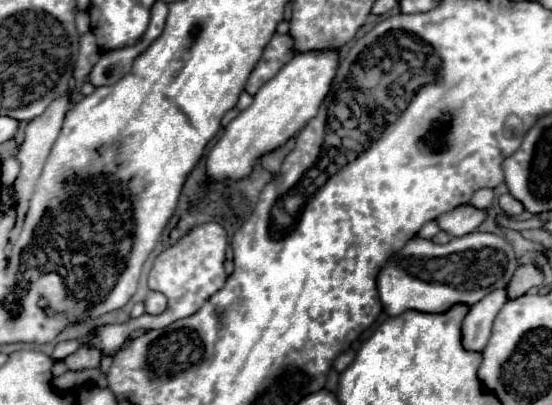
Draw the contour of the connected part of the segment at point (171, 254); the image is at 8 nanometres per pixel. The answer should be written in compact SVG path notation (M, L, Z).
M202 223L192 227L172 247L164 249L148 273L148 285L158 285L160 293L168 295L168 309L154 317L154 329L168 327L170 323L196 313L202 303L226 283L226 245L228 235L218 223Z

